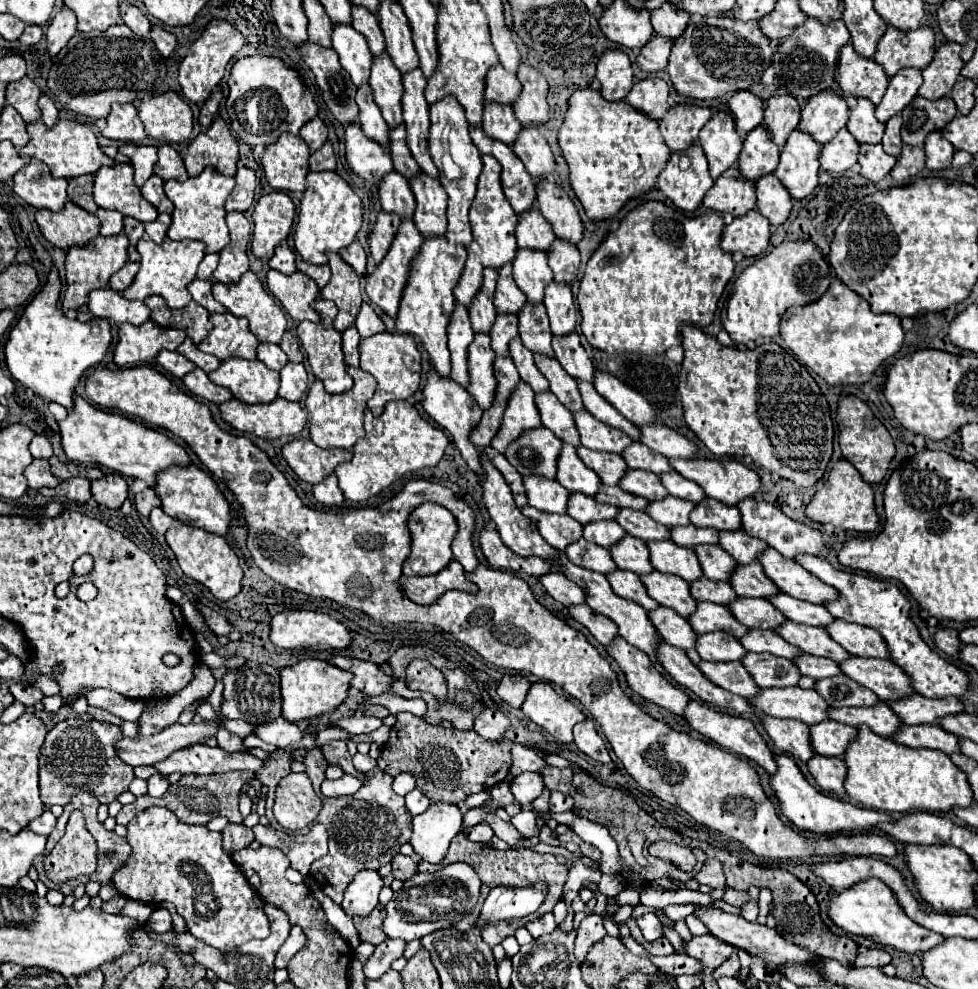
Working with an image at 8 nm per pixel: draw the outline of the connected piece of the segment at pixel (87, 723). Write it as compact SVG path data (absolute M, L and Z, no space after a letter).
M67 718L67 720L55 724L55 728L49 730L49 734L41 746L41 758L39 758L39 792L41 792L41 800L43 800L45 808L49 808L53 804L65 806L71 800L71 796L77 792L93 792L105 804L113 802L119 794L123 794L129 788L135 774L133 774L133 766L125 764L115 752L113 740L117 740L117 736L121 738L119 726L113 726L109 722Z

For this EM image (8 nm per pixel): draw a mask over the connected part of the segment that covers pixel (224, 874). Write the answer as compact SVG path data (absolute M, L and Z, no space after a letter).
M159 806L141 812L129 822L127 830L131 854L113 874L113 886L121 896L145 904L171 902L185 920L187 932L221 952L229 952L247 940L269 936L269 920L263 912L265 902L249 886L231 856L223 852L221 832L183 824L171 810Z

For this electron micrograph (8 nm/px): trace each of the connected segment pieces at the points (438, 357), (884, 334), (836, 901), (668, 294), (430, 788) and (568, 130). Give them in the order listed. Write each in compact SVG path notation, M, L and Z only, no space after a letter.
M437 236L437 240L423 240L419 252L415 254L415 260L411 260L407 288L403 288L399 312L395 318L399 332L421 338L425 350L431 356L433 368L441 376L449 376L447 324L455 308L453 288L461 278L465 258L467 258L467 248L461 248L461 244L449 244L445 236Z
M833 280L829 292L815 304L789 308L781 320L781 338L795 358L819 374L827 384L861 386L875 370L903 346L901 318L893 314L873 314L867 300L849 290L841 280Z
M869 878L861 884L853 884L853 888L845 888L845 892L833 894L829 900L829 918L835 922L835 926L843 928L849 934L865 936L881 946L893 946L901 952L909 954L923 954L929 948L935 948L943 942L943 938L937 932L925 930L913 920L905 916L905 912L899 908L897 900L893 898L893 892L885 888L885 884L877 878Z
M647 202L629 212L619 228L591 256L579 286L577 302L583 316L581 330L587 342L607 354L637 352L651 356L665 354L671 346L681 344L681 328L685 324L707 328L713 320L717 300L735 270L731 254L719 248L721 232L723 220L715 212L687 218L661 202Z
M399 712L397 724L391 728L391 738L381 750L379 768L393 776L411 772L417 780L417 788L431 802L461 802L469 794L487 790L505 780L511 766L513 744L513 738L503 736L501 740L489 742L473 730L445 730L441 726L429 726L409 712Z
M591 88L577 90L571 96L565 122L559 128L559 146L569 166L569 184L591 220L607 220L615 216L631 198L653 190L657 176L671 156L671 150L661 140L659 124L655 120L649 120L627 102L607 102L597 90Z

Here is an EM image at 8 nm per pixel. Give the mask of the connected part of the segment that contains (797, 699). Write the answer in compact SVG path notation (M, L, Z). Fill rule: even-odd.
M799 686L761 688L757 698L747 700L757 712L777 718L797 718L805 724L817 724L829 718L829 704L815 690L803 690Z

